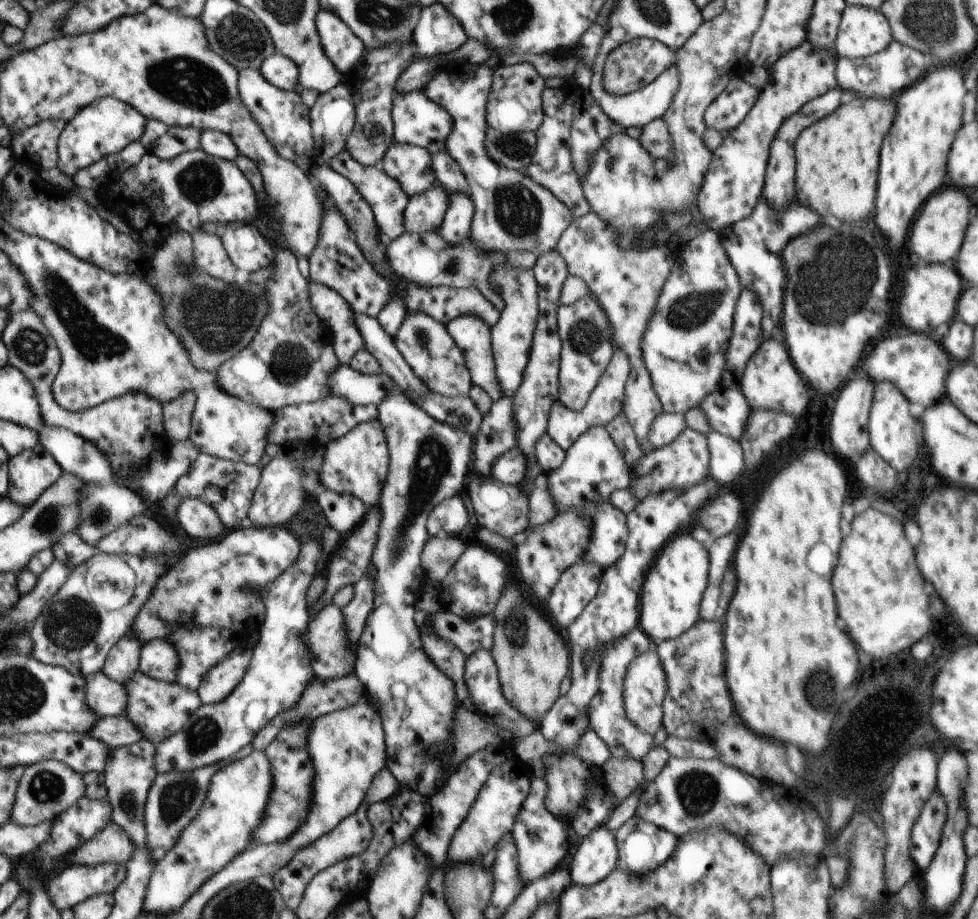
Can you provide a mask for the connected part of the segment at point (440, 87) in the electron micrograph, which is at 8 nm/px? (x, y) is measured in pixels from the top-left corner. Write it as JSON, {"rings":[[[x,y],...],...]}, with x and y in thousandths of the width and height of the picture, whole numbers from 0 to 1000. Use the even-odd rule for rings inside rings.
{"rings":[[[464,65],[453,69],[431,100],[463,127],[462,144],[458,146],[455,161],[470,180],[480,200],[479,212],[486,222],[481,258],[496,273],[517,276],[522,272],[538,273],[550,281],[569,271],[574,255],[583,246],[587,235],[584,227],[557,202],[546,198],[537,187],[504,175],[499,168],[496,113],[503,90],[504,76],[498,71]]]}

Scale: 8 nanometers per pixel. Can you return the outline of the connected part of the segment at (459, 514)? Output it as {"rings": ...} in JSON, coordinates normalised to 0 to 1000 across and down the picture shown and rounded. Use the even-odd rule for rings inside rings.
{"rings":[[[464,539],[445,551],[437,568],[437,578],[441,584],[468,583],[479,570],[479,558],[472,543]]]}

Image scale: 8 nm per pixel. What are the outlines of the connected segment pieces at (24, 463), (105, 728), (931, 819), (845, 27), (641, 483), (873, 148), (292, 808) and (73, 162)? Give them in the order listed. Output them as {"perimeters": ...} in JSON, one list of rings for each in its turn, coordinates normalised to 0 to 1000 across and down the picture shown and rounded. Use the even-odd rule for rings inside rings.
{"perimeters":[[[[43,484],[10,498],[10,533],[6,538],[18,551],[31,553],[63,518],[64,509]]],[[[129,779],[102,780],[90,800],[104,804],[111,814],[130,813],[147,805],[146,797]]],[[[957,860],[946,873],[931,908],[930,929],[941,947],[947,947],[961,921],[962,908],[967,894],[968,876]]],[[[867,5],[852,51],[859,63],[876,64],[904,54],[912,45],[909,22],[900,10]]],[[[701,465],[689,481],[669,489],[658,495],[654,503],[645,511],[645,527],[649,541],[653,546],[665,540],[673,538],[679,532],[698,532],[709,527],[714,527],[725,518],[725,485],[720,471]]],[[[877,104],[867,113],[860,113],[851,124],[844,126],[823,139],[813,155],[814,217],[818,222],[830,226],[840,237],[843,233],[851,233],[863,242],[877,242],[883,239],[894,226],[894,209],[896,209],[896,189],[898,189],[898,168],[902,152],[912,139],[917,115],[914,107],[892,107]]],[[[311,782],[306,787],[292,789],[271,814],[277,829],[279,859],[273,884],[264,902],[259,906],[259,921],[271,921],[292,916],[313,892],[319,873],[319,853],[321,853],[321,835],[315,818],[315,800],[318,786]]],[[[117,106],[101,107],[94,115],[84,120],[62,144],[59,151],[58,164],[60,175],[59,185],[76,194],[89,181],[96,180],[103,172],[115,166],[122,166],[129,162],[139,150],[146,148],[149,141],[150,129],[143,121],[139,122],[136,115]]]]}

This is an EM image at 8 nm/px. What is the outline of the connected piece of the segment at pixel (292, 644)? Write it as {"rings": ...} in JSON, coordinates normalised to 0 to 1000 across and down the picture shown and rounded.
{"rings":[[[323,588],[308,592],[304,610],[297,618],[293,618],[286,628],[281,629],[276,637],[261,642],[272,656],[272,671],[265,683],[266,694],[259,705],[261,707],[260,718],[256,723],[252,736],[248,737],[247,744],[231,762],[208,767],[200,777],[196,777],[196,781],[193,781],[188,792],[160,811],[158,834],[161,842],[171,839],[193,839],[211,832],[223,831],[223,829],[233,829],[243,816],[249,814],[252,810],[256,810],[263,797],[266,797],[282,778],[290,776],[291,773],[304,765],[307,756],[316,745],[317,739],[321,737],[314,706],[313,683],[315,683],[317,670],[315,670],[313,644],[315,644],[317,633],[325,625],[324,612],[329,605],[327,598],[328,591],[325,592]]]}

